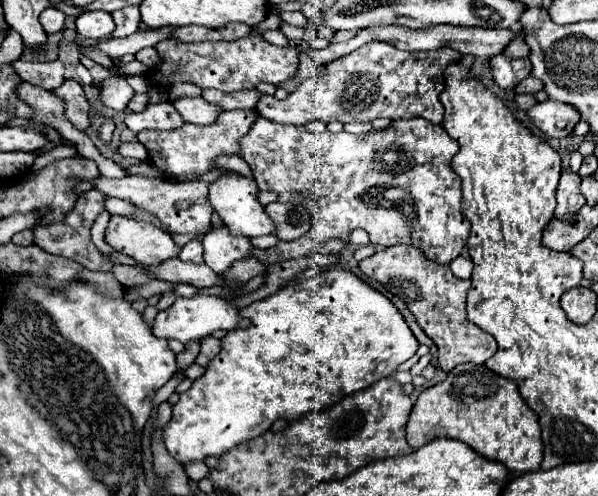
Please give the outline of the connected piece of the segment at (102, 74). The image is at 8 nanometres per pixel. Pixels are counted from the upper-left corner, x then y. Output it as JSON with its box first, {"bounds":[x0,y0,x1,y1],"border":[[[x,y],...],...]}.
{"bounds":[80,57,106,83],"border":[[[80,57],[80,63],[90,71],[90,75],[94,77],[94,83],[98,83],[98,81],[104,81],[106,79],[106,69],[102,67],[102,65],[98,65],[98,63],[94,63],[92,59],[88,59],[88,57]]]}

